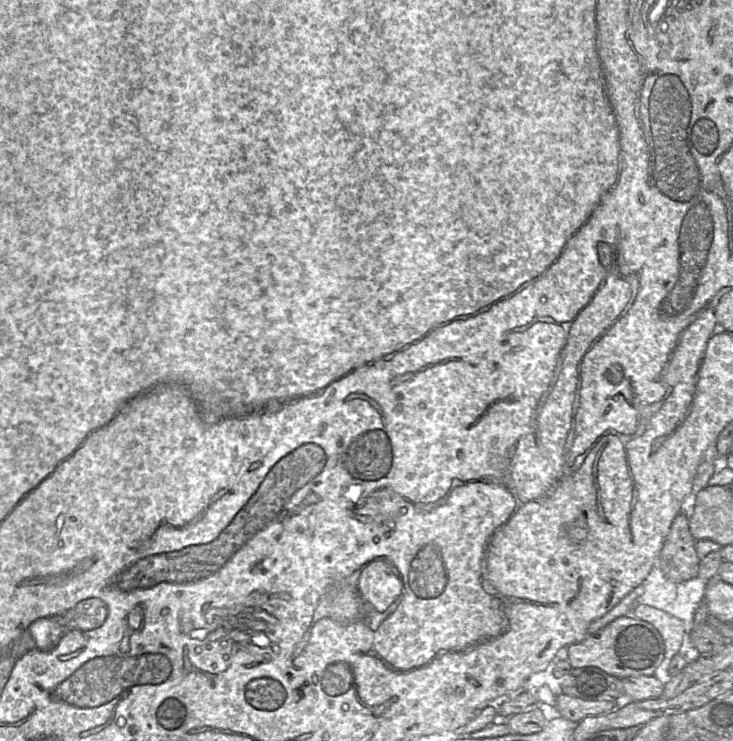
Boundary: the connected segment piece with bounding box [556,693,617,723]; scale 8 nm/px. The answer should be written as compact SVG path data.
M561 693L556 697L556 710L572 722L578 723L587 716L596 716L617 709L616 700L588 701Z

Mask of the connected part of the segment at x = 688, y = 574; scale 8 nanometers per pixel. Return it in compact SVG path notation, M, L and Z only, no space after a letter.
M685 512L679 513L672 522L657 563L669 581L681 583L699 578L700 559L695 542L690 532L689 517Z

